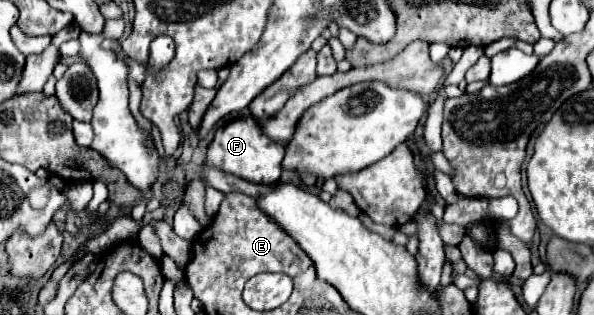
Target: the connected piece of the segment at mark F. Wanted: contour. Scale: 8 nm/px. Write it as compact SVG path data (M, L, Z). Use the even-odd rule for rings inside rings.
M253 116L237 118L229 122L223 128L217 128L213 142L207 148L205 164L215 166L227 174L239 176L243 180L255 182L255 184L275 184L281 176L281 160L283 160L285 148L281 144L275 144L269 140L261 128L255 124Z

